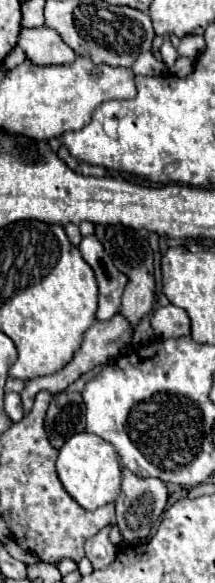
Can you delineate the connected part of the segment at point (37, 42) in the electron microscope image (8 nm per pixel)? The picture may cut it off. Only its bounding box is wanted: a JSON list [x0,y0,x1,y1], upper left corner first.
[18,26,78,66]

